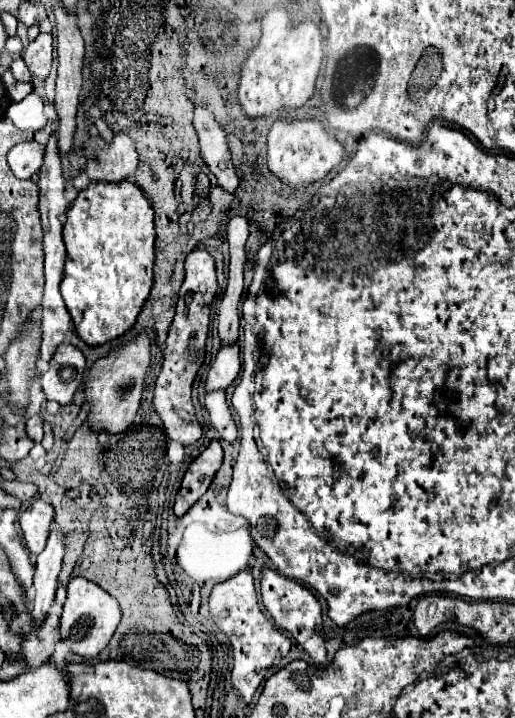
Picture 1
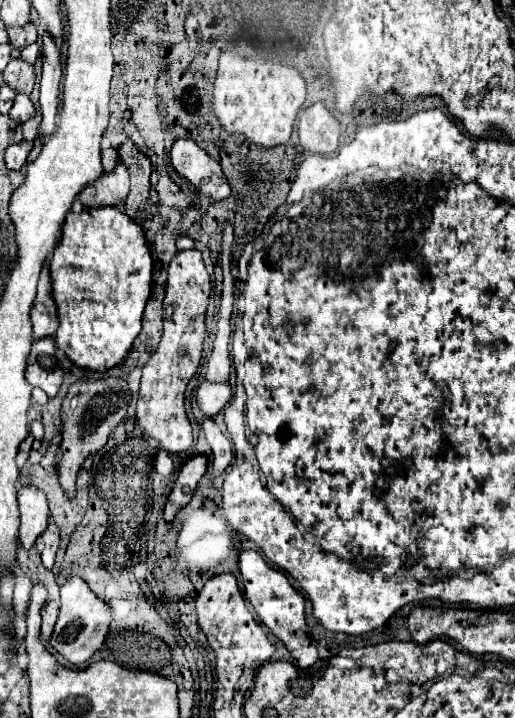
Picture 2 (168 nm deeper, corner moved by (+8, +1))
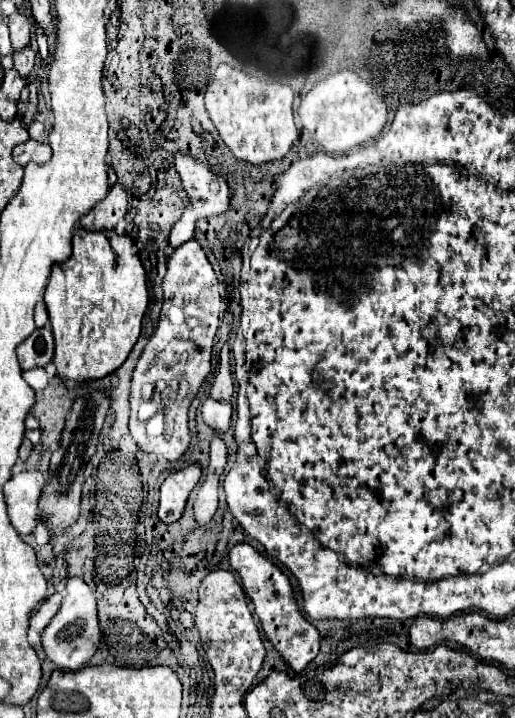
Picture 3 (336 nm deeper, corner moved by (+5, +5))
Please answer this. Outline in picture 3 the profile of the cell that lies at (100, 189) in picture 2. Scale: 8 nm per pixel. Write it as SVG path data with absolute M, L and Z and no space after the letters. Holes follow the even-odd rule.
M115 182L105 200L97 202L81 220L81 228L85 230L109 230L115 228L119 218L127 212L127 192L121 182Z

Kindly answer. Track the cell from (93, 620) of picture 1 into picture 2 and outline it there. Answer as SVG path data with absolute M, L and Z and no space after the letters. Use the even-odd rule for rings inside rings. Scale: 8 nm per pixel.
M70 578L62 590L62 604L60 604L60 614L58 614L58 622L54 626L54 632L50 636L50 646L62 654L70 664L80 666L82 662L86 662L104 642L106 634L108 634L108 626L112 620L110 608L106 602L102 602L82 578Z

